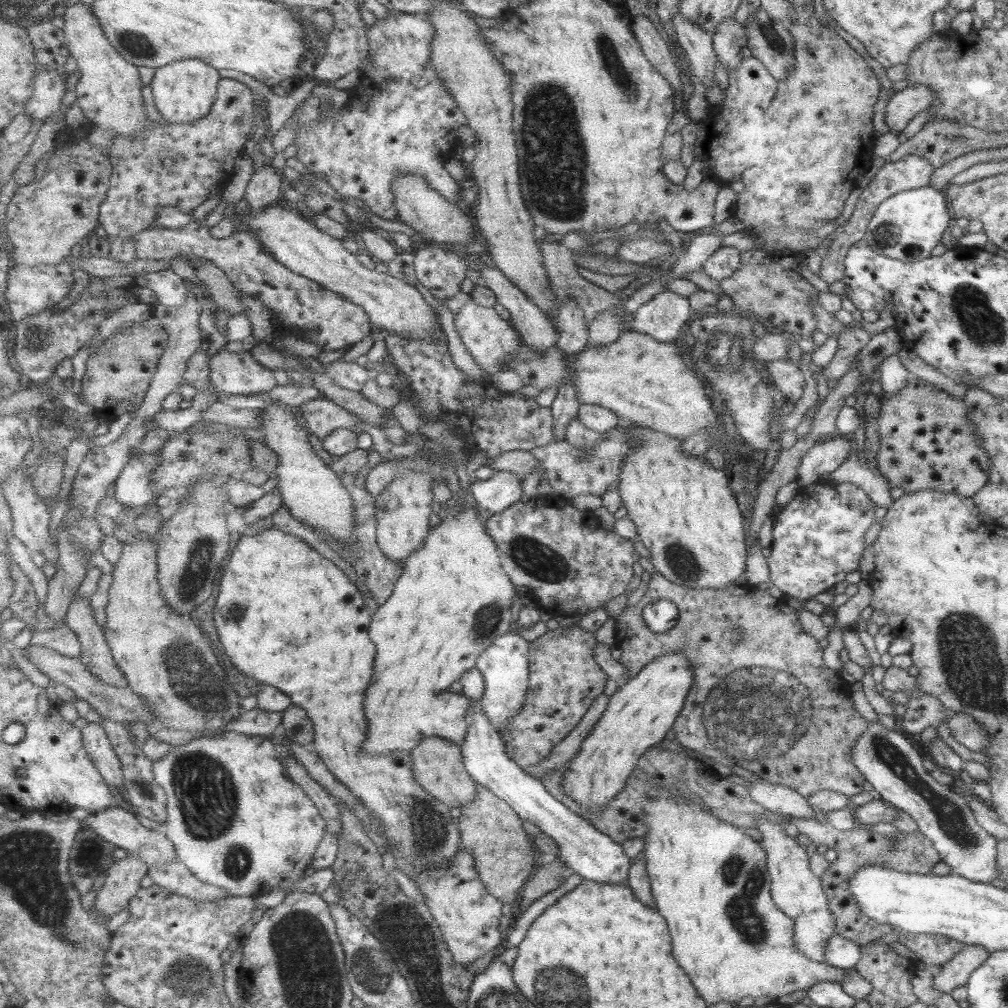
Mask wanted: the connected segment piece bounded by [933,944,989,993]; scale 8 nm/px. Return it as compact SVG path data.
M964 944L960 952L934 971L933 988L950 993L959 986L965 986L971 972L988 959L989 953L978 944Z

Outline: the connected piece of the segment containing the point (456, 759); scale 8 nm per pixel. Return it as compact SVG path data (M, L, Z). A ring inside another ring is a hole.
M427 735L422 744L413 750L413 767L421 785L452 808L461 808L474 802L479 793L479 784L470 774L465 763L465 752L461 744L454 744L441 736Z

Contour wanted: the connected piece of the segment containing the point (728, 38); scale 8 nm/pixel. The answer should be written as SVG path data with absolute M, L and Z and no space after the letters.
M734 15L727 16L721 22L721 26L713 33L712 40L716 58L727 72L737 68L742 59L740 51L747 46L748 36L745 27L734 19Z

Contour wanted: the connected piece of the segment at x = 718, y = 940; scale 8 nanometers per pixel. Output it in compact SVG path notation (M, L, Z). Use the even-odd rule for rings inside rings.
M648 786L649 791L647 796L651 798L651 802L648 808L648 817L646 817L646 825L648 825L648 834L642 837L646 841L646 850L644 852L644 858L648 861L648 872L650 872L650 879L652 879L652 885L654 895L657 901L657 908L659 911L670 920L670 928L674 932L674 950L676 950L676 956L678 956L678 962L682 964L682 968L686 968L694 980L694 984L698 984L702 996L706 996L706 1004L716 1004L716 1002L728 1001L737 1002L744 996L750 996L756 998L758 996L772 997L775 1003L779 997L789 995L791 992L798 989L808 990L816 983L836 982L843 981L847 972L842 968L829 967L825 963L818 963L800 953L796 947L794 947L794 921L786 916L775 904L771 896L771 880L770 874L768 874L766 852L762 849L760 842L754 840L750 836L746 835L742 829L739 829L728 822L718 820L718 817L712 816L708 809L702 805L692 801L687 803L684 797L675 795L675 792L668 787L654 787Z

